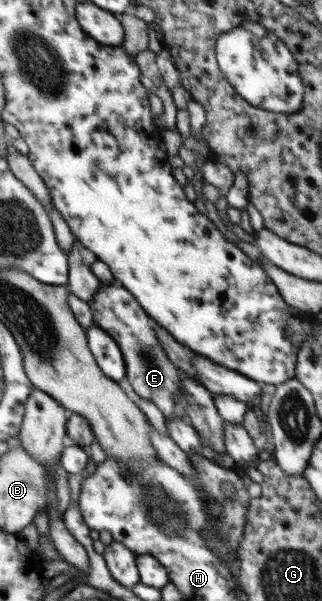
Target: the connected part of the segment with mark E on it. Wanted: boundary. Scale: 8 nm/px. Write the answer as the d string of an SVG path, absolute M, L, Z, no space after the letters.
M116 280L106 285L101 282L100 289L91 299L90 307L96 325L107 331L120 346L127 369L124 379L138 397L153 401L165 415L166 420L180 418L189 423L183 404L179 372L161 346L156 332L150 326L151 318L130 291Z

